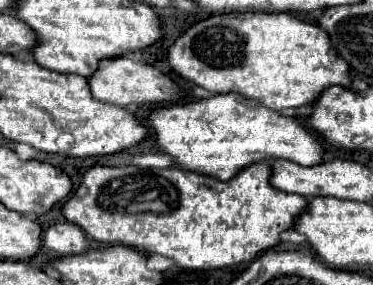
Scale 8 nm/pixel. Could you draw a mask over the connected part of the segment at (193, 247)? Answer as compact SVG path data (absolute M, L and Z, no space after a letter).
M253 163L239 171L231 181L203 177L201 173L179 169L143 167L93 167L83 175L79 189L67 199L63 215L79 225L89 239L105 245L127 245L145 253L159 253L187 269L219 269L237 263L251 263L267 249L281 243L281 233L295 227L295 217L307 211L307 199L277 191L271 185L271 165Z

